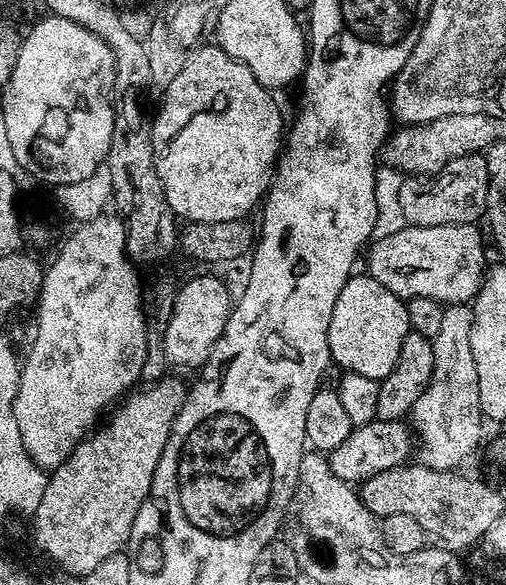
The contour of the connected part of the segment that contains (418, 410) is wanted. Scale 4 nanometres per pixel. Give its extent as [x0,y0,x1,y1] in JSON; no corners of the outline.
[410,304,482,472]

